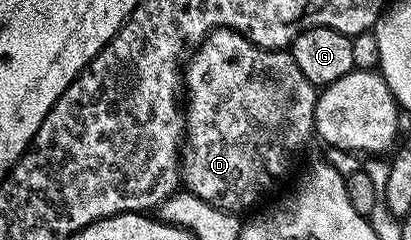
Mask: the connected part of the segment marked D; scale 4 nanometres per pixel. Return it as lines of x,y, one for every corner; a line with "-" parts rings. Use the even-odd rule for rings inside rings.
218,27
195,48
183,67
183,95
187,100
183,107
185,112
185,144
181,157
181,177
184,190
196,198
201,198
212,206
218,207
221,211
242,213
241,211
247,210
248,207
255,206
292,169
293,162
304,153
309,138
311,140
314,138
315,105
318,94
318,88
313,87
311,81
307,81
307,77
303,77
299,65
295,65
293,56
288,50
256,47
247,36
240,35
238,31
231,31
227,27

